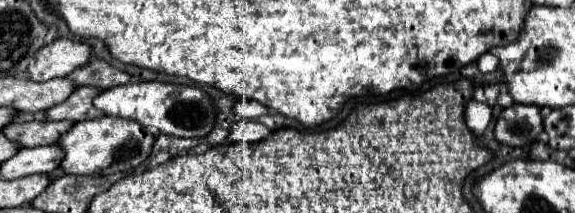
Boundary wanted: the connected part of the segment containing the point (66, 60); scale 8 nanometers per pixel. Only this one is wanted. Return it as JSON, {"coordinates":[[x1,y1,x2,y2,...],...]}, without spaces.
{"coordinates":[[57,38,45,44,29,64,29,76,35,82,45,82,51,78,61,78,75,68,89,62,93,46,73,38]]}

